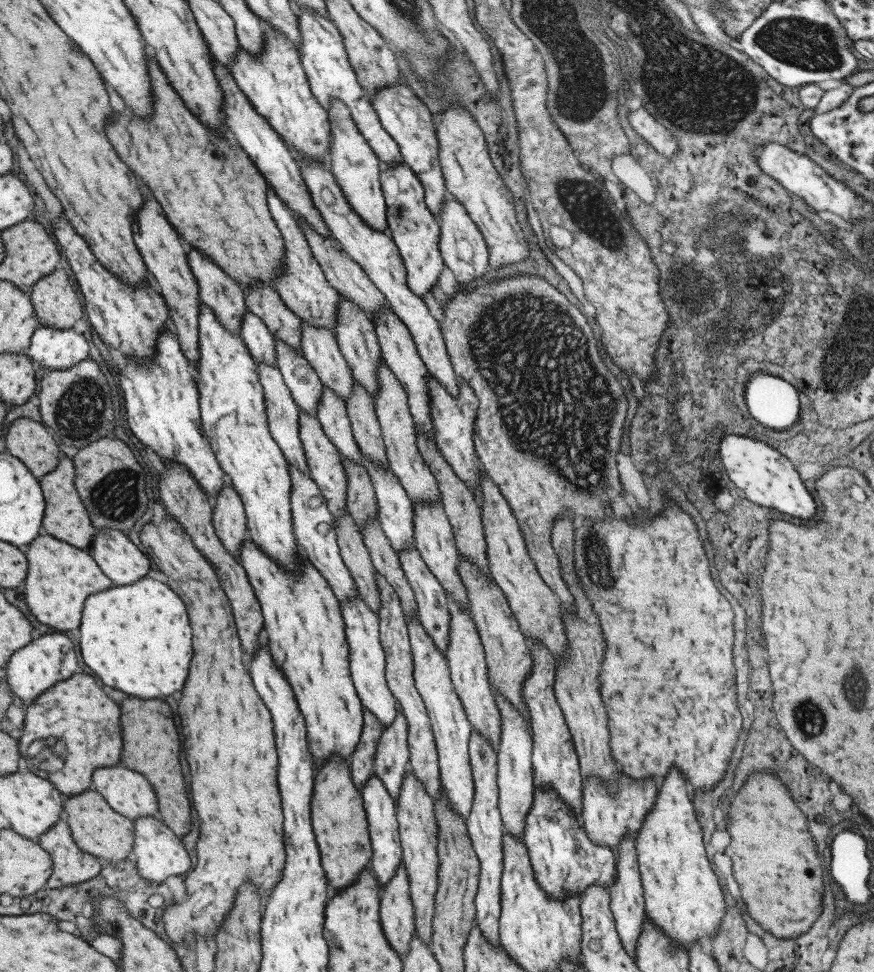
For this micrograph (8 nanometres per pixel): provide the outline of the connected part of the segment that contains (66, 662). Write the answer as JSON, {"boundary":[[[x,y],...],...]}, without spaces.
{"boundary":[[[45,634],[41,638],[33,637],[29,644],[13,652],[4,668],[10,691],[29,704],[55,682],[69,678],[77,670],[77,656],[73,644],[61,634]]]}

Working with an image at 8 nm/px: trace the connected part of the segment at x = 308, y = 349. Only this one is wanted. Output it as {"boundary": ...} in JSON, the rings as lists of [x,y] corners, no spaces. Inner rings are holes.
{"boundary":[[[300,323],[300,328],[300,352],[322,384],[333,389],[345,402],[352,389],[353,379],[333,331],[309,323]]]}

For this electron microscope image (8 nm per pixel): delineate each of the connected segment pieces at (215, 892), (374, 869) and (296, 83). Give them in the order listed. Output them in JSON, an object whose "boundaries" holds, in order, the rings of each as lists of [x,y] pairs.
{"boundaries":[[[[168,514],[161,518],[160,524],[153,524],[149,522],[145,524],[140,531],[139,539],[141,545],[147,549],[147,554],[153,562],[158,566],[160,577],[164,579],[164,584],[167,584],[173,592],[177,592],[177,596],[181,596],[183,604],[187,606],[187,616],[189,616],[189,626],[191,626],[191,632],[193,632],[193,640],[191,640],[191,646],[193,646],[193,660],[189,664],[189,676],[185,680],[185,686],[181,690],[181,700],[179,700],[179,708],[177,708],[177,716],[179,716],[179,722],[181,722],[181,736],[183,736],[183,752],[187,754],[185,762],[187,762],[187,768],[189,768],[189,790],[191,790],[191,802],[193,802],[193,808],[195,808],[195,814],[199,818],[199,838],[197,838],[197,864],[191,872],[187,872],[187,876],[183,880],[186,893],[188,897],[184,902],[174,902],[172,905],[166,907],[162,912],[162,923],[166,935],[176,943],[193,944],[197,942],[197,938],[205,942],[212,943],[214,932],[217,927],[220,927],[220,922],[226,917],[226,912],[231,908],[235,893],[241,883],[249,881],[256,886],[258,893],[261,897],[265,898],[270,893],[282,873],[284,867],[284,844],[282,843],[282,808],[280,805],[280,795],[278,794],[277,781],[276,781],[276,768],[277,768],[277,753],[274,743],[272,720],[270,712],[265,706],[265,703],[257,692],[253,690],[251,686],[251,678],[247,676],[248,671],[246,667],[246,658],[240,645],[240,640],[236,631],[234,623],[234,616],[230,609],[230,604],[225,599],[224,592],[221,590],[217,576],[213,572],[212,566],[208,560],[195,549],[195,546],[191,544],[189,536],[183,532],[183,528],[179,526],[179,522],[175,522]]],[[[373,773],[365,782],[365,788],[361,790],[362,805],[368,824],[368,835],[372,855],[370,856],[368,868],[376,876],[382,887],[394,874],[402,862],[402,850],[398,837],[398,822],[396,821],[395,802],[386,794],[385,788],[381,786],[378,776]]],[[[261,19],[260,24],[265,39],[263,50],[259,54],[251,55],[239,47],[228,71],[234,78],[239,92],[244,94],[245,100],[251,104],[252,110],[265,118],[297,162],[299,157],[307,157],[309,160],[325,163],[330,145],[326,112],[317,103],[308,87],[293,44],[285,35],[275,32],[275,28],[271,28],[270,24]]]]}

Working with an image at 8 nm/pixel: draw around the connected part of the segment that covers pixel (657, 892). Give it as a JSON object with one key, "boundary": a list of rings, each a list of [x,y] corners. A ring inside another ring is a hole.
{"boundary":[[[675,766],[669,768],[667,776],[663,778],[659,786],[653,806],[649,812],[645,813],[643,822],[636,832],[634,847],[644,898],[645,916],[649,917],[653,924],[656,924],[672,940],[672,943],[684,947],[687,953],[688,944],[693,941],[698,942],[701,936],[711,936],[717,930],[725,912],[725,904],[723,904],[723,892],[717,882],[717,876],[713,874],[707,862],[707,856],[703,852],[701,830],[699,830],[699,824],[695,822],[695,812],[693,812],[693,806],[689,802],[685,788],[687,788],[687,782],[681,776],[681,772]]]}

